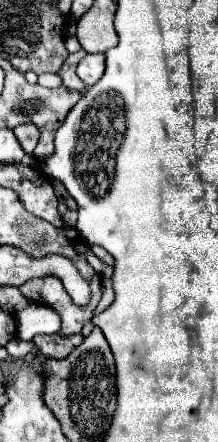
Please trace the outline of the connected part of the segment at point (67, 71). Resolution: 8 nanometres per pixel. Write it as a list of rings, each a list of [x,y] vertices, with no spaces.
[[[80,49],[78,53],[68,55],[66,61],[64,61],[64,65],[62,65],[62,69],[58,71],[58,75],[60,75],[60,79],[62,79],[62,85],[68,87],[68,89],[74,89],[74,91],[80,91],[80,93],[86,91],[86,85],[78,79],[78,75],[76,75],[76,65],[78,65],[78,61],[80,61],[84,55],[86,55],[84,49]]]

